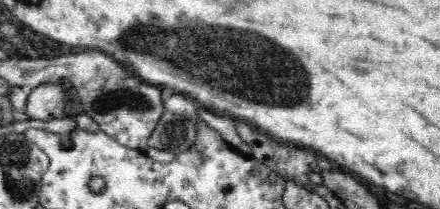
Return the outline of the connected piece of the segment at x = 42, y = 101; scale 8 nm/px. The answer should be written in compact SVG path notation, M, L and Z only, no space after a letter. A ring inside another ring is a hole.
M50 82L32 88L28 95L25 113L28 119L52 119L66 117L64 112L65 94L59 82Z

